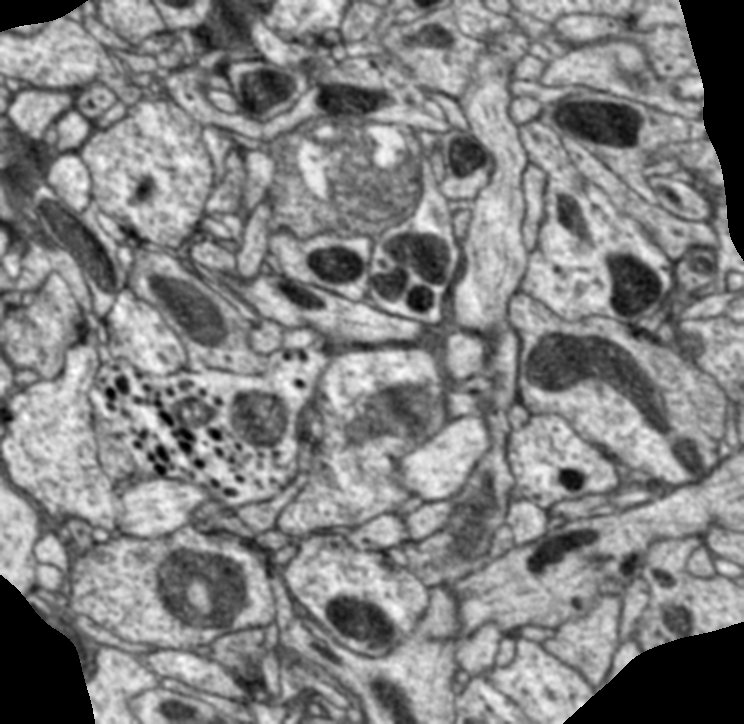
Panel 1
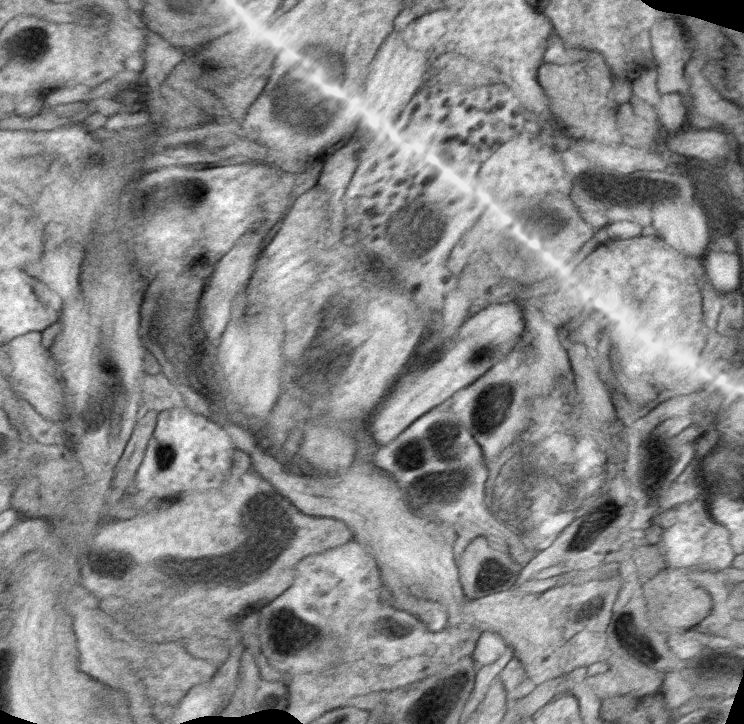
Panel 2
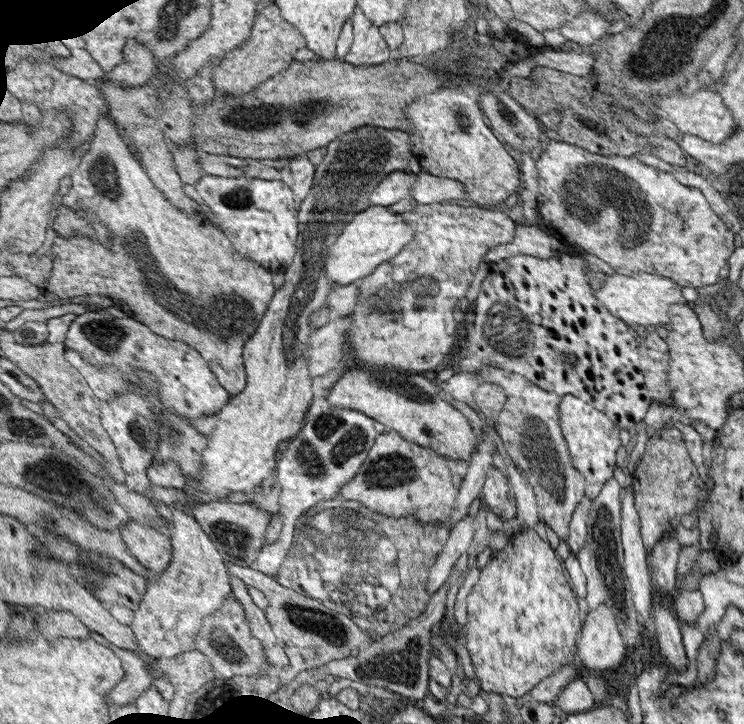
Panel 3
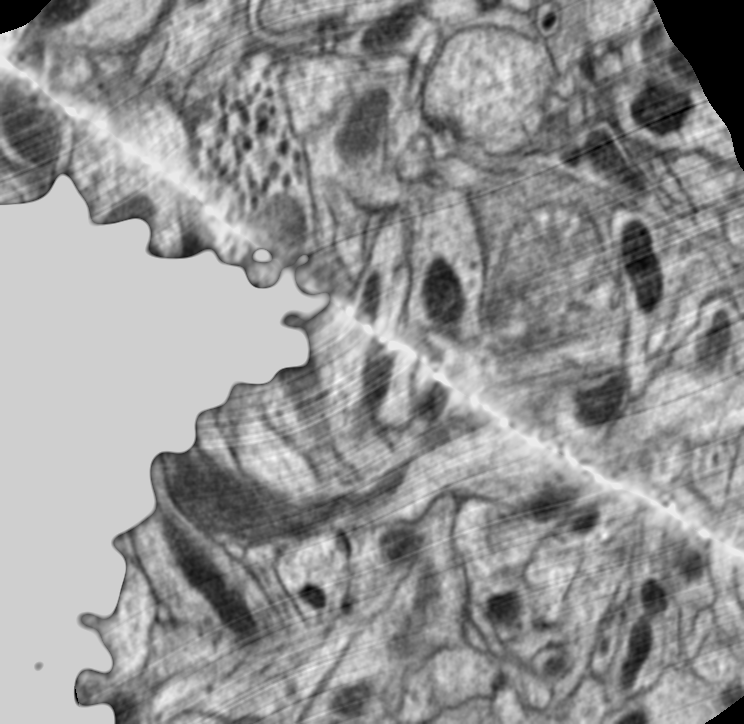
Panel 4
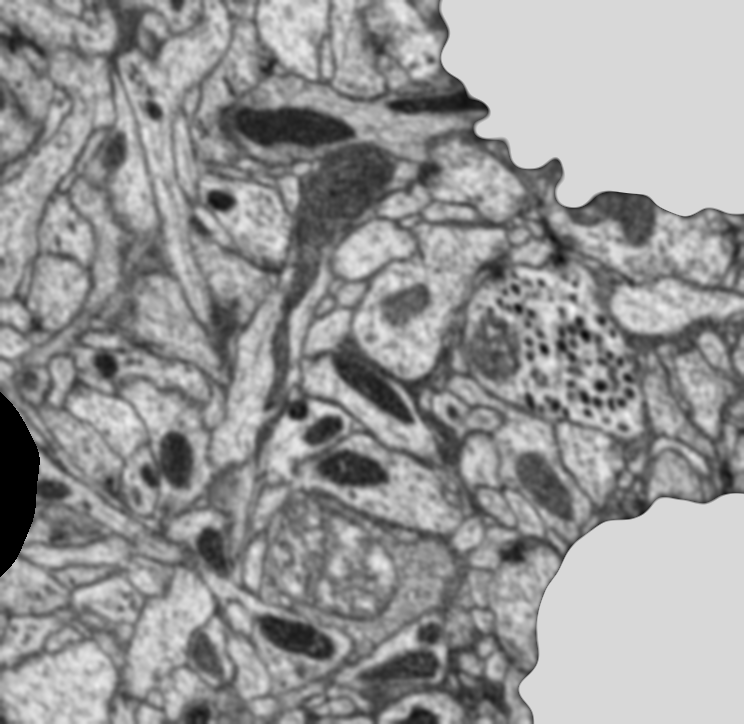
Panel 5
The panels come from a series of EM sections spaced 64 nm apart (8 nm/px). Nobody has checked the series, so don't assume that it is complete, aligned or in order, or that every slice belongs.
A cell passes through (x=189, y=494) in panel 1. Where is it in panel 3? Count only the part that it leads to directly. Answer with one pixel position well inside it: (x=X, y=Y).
(x=643, y=301)

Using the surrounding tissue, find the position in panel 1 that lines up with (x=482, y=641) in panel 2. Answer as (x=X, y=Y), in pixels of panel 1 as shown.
(x=522, y=118)

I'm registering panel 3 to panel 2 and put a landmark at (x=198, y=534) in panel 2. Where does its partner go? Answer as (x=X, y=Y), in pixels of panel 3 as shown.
(x=176, y=249)

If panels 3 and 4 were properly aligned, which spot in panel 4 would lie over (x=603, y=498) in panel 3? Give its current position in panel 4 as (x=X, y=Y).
(x=357, y=55)

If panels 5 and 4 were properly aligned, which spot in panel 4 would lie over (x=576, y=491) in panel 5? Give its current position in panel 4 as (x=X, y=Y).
(x=350, y=86)

